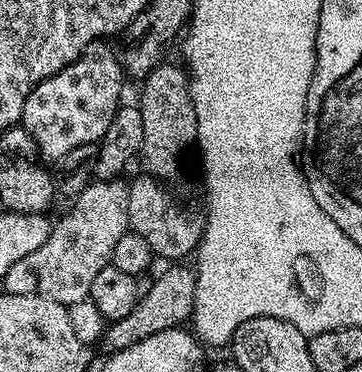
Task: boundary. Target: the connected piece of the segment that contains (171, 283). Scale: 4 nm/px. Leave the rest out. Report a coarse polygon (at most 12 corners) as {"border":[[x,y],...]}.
{"border":[[170,264],[96,342],[111,356],[194,315],[195,271]]}

